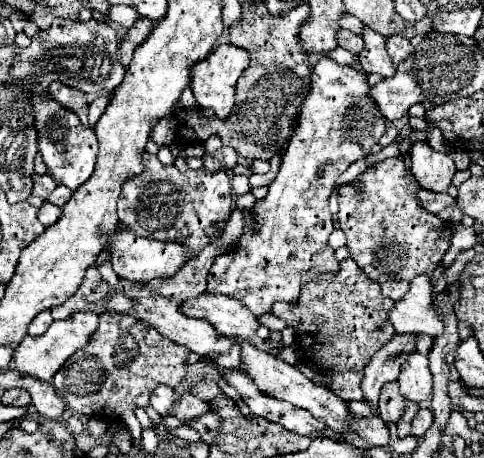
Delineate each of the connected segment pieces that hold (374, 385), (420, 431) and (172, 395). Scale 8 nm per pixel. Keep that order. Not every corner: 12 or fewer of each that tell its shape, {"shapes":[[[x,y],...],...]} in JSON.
{"shapes":[[[394,334],[364,368],[362,390],[378,410],[380,388],[396,380],[412,334]],[[422,408],[412,420],[412,436],[424,436],[432,426],[432,412]],[[156,386],[150,398],[152,408],[162,416],[170,414],[176,392]]]}

